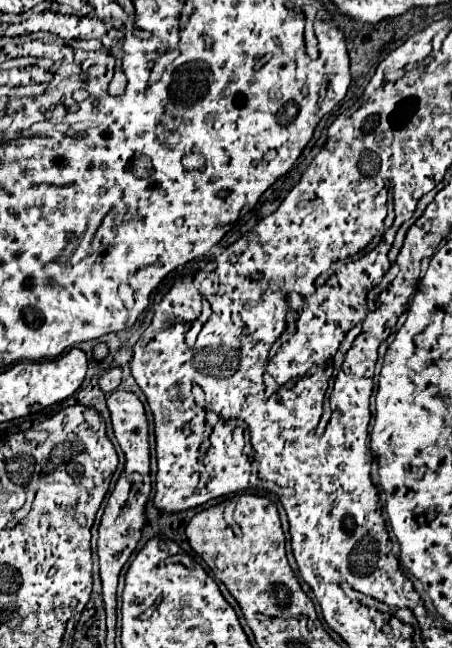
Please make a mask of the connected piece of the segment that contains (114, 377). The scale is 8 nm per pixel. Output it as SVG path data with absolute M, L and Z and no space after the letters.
M112 368L112 370L108 370L108 372L100 378L100 386L102 386L102 390L108 392L108 390L118 388L120 378L122 378L122 370L120 370L120 368Z

